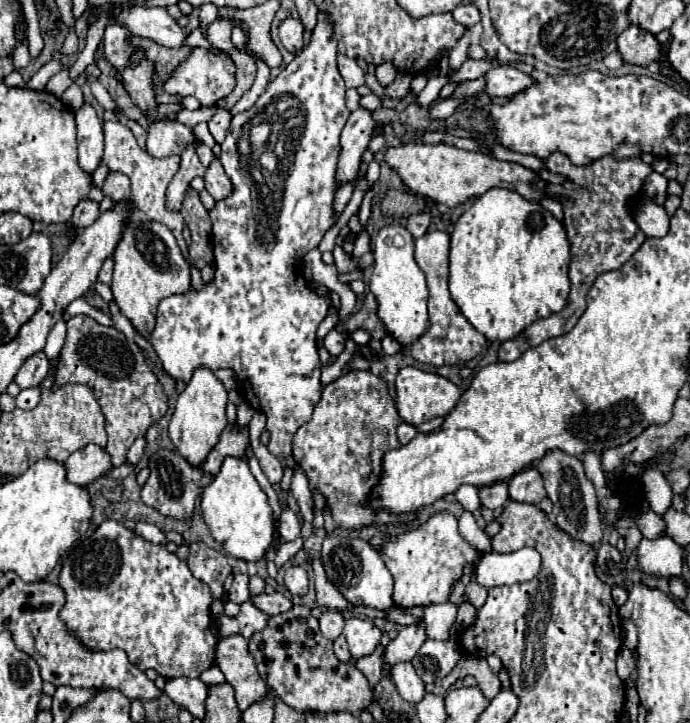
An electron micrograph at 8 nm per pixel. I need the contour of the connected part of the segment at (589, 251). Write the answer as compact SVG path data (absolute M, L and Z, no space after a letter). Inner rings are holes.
M554 151L554 155L544 159L544 165L550 173L566 177L564 183L560 185L546 183L546 187L550 187L550 197L560 201L564 207L564 227L572 243L572 263L570 263L572 289L568 303L560 313L554 313L546 319L536 319L528 327L528 331L524 329L518 337L504 341L498 351L500 361L514 361L526 349L538 347L546 339L568 333L582 317L586 309L586 293L594 285L596 277L606 271L622 267L646 239L646 235L640 231L634 217L630 215L630 199L642 195L644 179L652 171L652 167L642 163L642 159L614 159L612 155L604 155L602 159L596 159L586 167L574 167L574 163L566 159L566 155Z

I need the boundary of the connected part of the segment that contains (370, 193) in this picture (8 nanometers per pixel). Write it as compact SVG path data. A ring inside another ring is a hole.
M371 188L364 195L359 212L358 212L359 222L363 229L366 228L367 221L371 214L371 205L372 205L373 197L374 197L374 190L373 188Z

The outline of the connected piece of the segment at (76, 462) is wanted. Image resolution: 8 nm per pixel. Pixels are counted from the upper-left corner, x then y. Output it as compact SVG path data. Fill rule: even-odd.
M90 443L74 451L66 459L66 469L68 469L68 481L76 485L90 485L92 481L96 481L98 477L106 475L112 469L112 459L102 447Z

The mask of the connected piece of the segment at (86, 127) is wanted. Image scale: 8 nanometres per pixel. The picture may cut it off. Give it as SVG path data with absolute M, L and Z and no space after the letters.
M84 103L74 111L76 131L78 131L78 163L84 171L94 173L100 165L104 141L102 141L102 121L90 103Z

